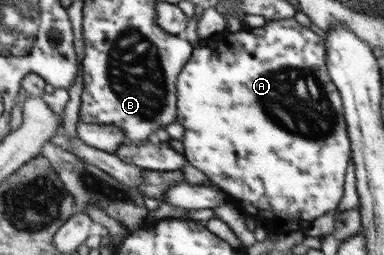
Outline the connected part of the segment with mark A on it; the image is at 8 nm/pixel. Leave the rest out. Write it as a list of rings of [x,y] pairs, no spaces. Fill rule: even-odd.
[[[293,17],[286,19],[267,20],[264,26],[249,29],[249,50],[243,44],[229,39],[228,42],[206,40],[193,50],[193,60],[189,59],[189,68],[181,73],[181,114],[177,116],[179,122],[185,126],[183,134],[184,156],[195,168],[204,172],[209,180],[217,184],[227,196],[236,198],[241,202],[241,208],[246,216],[251,216],[260,221],[264,228],[273,233],[288,233],[293,230],[307,230],[309,222],[335,210],[343,198],[343,182],[345,170],[349,166],[349,135],[345,122],[342,98],[334,85],[326,65],[326,49],[324,37],[311,29],[302,26]]]

